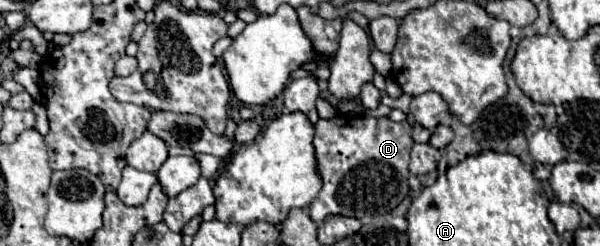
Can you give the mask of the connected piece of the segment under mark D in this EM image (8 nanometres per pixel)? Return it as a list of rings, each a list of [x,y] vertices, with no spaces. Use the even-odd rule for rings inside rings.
[[[342,115],[334,119],[318,119],[314,125],[314,155],[316,155],[316,171],[322,179],[322,187],[318,197],[310,203],[310,219],[320,225],[328,215],[344,215],[344,217],[358,217],[364,215],[386,215],[400,205],[400,201],[408,195],[408,163],[410,163],[410,149],[412,141],[412,127],[408,121],[394,123],[388,117],[360,117],[360,115]]]

